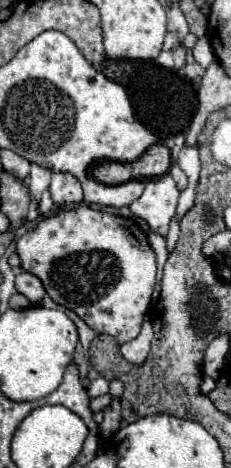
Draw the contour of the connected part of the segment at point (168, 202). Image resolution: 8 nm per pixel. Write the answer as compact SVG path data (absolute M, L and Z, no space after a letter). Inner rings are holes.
M170 174L160 178L152 178L146 184L144 194L130 204L134 216L142 218L152 232L160 236L168 236L168 228L172 218L176 216L180 190Z

